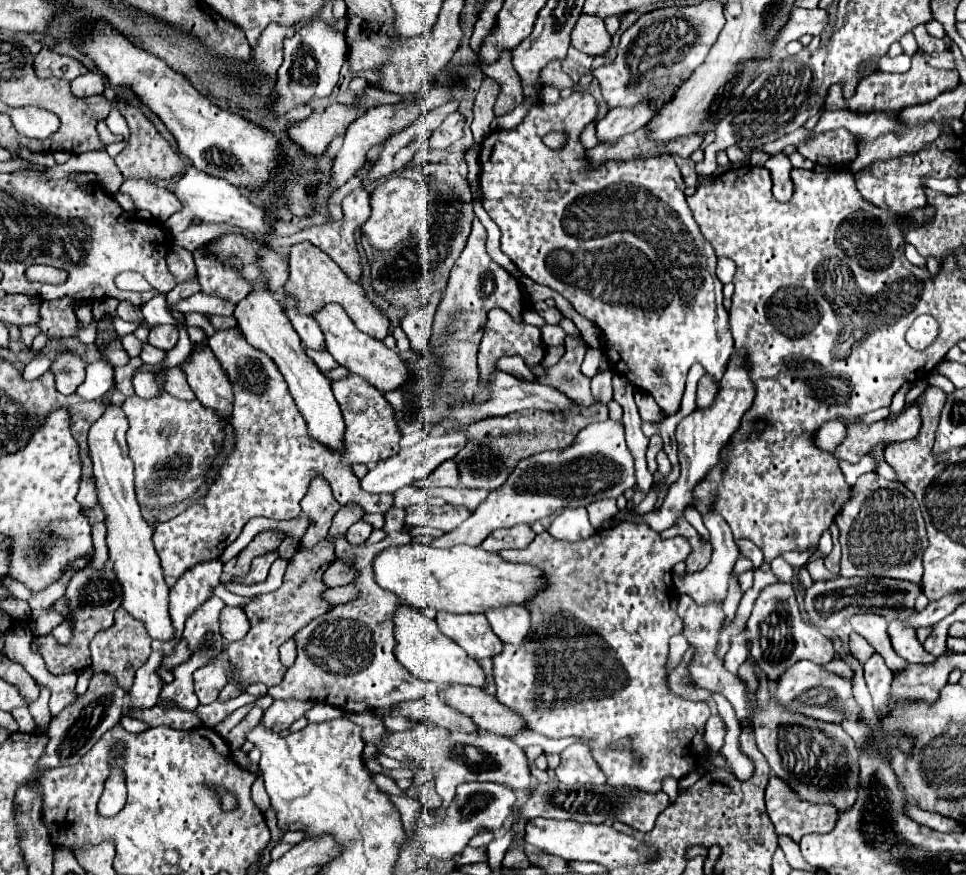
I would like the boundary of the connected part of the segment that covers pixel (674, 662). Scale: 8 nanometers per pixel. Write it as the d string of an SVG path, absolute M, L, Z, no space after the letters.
M682 634L677 635L676 637L672 637L670 639L669 644L669 657L668 657L668 664L667 664L667 672L672 672L675 669L686 650L689 648L689 643L683 637Z

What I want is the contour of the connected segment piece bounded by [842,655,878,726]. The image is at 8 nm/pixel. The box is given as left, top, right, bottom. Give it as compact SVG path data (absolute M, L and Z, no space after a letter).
M845 655L842 659L855 669L854 676L852 677L853 695L858 705L864 710L866 724L876 726L878 724L878 720L876 720L877 715L873 709L872 698L863 676L862 664L851 655Z

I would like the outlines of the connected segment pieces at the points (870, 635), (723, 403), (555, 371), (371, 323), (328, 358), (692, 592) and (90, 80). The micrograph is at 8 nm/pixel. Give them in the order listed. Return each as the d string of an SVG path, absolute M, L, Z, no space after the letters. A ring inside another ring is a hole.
M856 614L850 618L850 624L858 634L862 634L876 648L876 652L886 660L886 666L892 672L898 672L906 666L892 648L888 628L886 628L888 626L886 618L882 618L878 614Z
M734 352L728 364L728 370L724 374L724 378L720 380L718 386L718 394L712 402L712 406L704 408L704 410L694 410L690 416L682 418L676 426L676 440L678 440L678 460L682 466L682 474L680 480L670 486L670 494L666 496L666 502L662 506L662 510L658 512L650 512L644 516L632 516L632 522L638 520L646 520L653 530L661 532L670 528L688 506L694 506L694 488L706 478L706 474L718 464L720 460L720 450L728 444L728 440L732 438L732 434L740 428L742 416L748 412L748 408L754 402L754 384L750 380L750 372L748 372L748 364L746 364L746 354L742 352Z
M566 334L564 346L566 346L564 358L556 366L548 368L544 376L536 376L534 382L554 386L558 392L566 394L568 398L574 398L582 406L596 404L598 400L590 392L590 380L580 372L580 364L586 352L586 342L572 334ZM570 388L572 388L572 394L570 394Z
M300 242L300 244L292 246L290 278L284 286L284 292L298 302L298 310L302 310L304 314L310 314L310 316L320 312L330 302L340 304L346 310L346 314L350 316L350 320L356 324L356 328L362 330L364 334L376 338L376 340L384 340L384 336L390 330L390 320L380 312L378 306L374 306L366 298L364 288L360 284L350 282L346 278L346 274L342 272L342 268L328 254L314 248L310 242Z
M304 347L304 350L322 371L332 370L339 366L339 364L334 360L327 350L324 352L318 352L307 347Z
M706 512L706 514L702 516L702 520L704 520L704 526L706 526L708 532L710 532L710 540L712 540L712 548L714 548L710 564L708 564L702 572L694 572L694 574L686 574L686 576L674 574L672 578L674 578L676 590L678 590L680 594L688 594L688 596L692 596L696 602L710 602L710 600L714 600L714 602L722 604L722 600L726 598L726 590L728 590L728 576L730 576L730 572L732 572L732 568L734 568L738 556L740 556L740 550L738 550L734 538L732 538L730 526L724 522L722 516L718 516L716 512Z
M86 72L84 76L78 76L70 82L70 92L80 98L88 98L94 94L104 92L104 76L98 72Z

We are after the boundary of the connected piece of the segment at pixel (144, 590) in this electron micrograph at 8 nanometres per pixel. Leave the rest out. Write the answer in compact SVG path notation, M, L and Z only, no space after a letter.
M110 404L108 410L102 414L102 418L98 418L98 422L90 428L90 436L88 436L98 500L106 514L106 526L108 526L106 542L110 548L110 562L114 572L118 574L118 580L122 582L122 590L124 590L122 608L126 608L128 614L134 614L134 618L146 626L152 640L170 642L174 640L174 626L168 612L170 586L166 586L164 582L158 554L152 546L152 528L142 518L140 506L136 502L134 464L128 456L126 432L128 432L128 422L122 408Z

